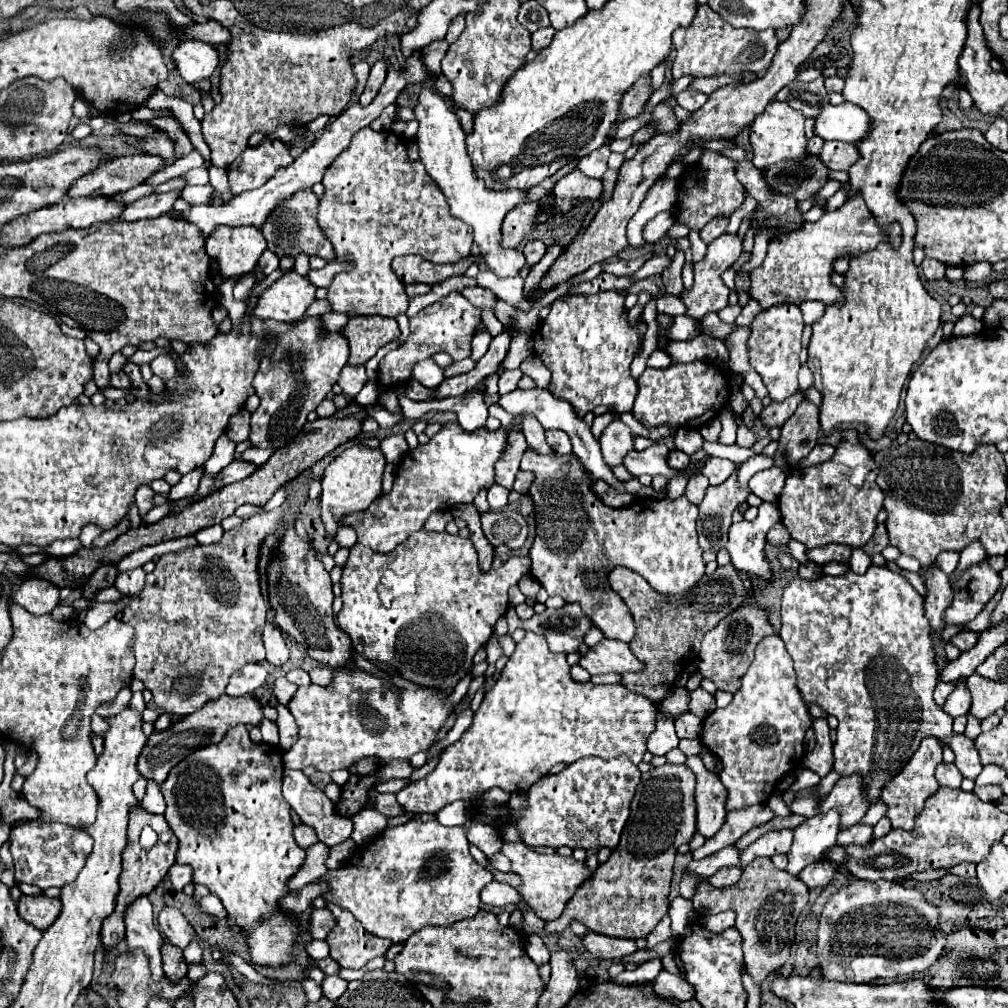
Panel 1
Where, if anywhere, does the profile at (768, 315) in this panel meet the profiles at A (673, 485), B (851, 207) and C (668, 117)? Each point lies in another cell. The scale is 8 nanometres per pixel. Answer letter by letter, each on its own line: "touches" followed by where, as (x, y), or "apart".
A: apart
B: touches (781, 303)
C: apart

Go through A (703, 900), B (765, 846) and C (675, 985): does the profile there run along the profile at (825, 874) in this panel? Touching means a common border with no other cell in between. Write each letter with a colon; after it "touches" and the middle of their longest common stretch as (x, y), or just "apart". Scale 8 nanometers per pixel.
A: touches (803, 883)
B: apart
C: apart

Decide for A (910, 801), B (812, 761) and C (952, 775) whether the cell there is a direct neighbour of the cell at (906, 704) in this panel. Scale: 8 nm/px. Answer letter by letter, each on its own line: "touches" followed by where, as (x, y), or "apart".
A: touches (902, 768)
B: touches (833, 756)
C: touches (958, 769)

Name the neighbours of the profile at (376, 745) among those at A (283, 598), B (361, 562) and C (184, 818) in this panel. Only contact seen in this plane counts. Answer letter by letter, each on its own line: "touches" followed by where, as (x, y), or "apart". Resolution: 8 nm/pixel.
A: touches (342, 667)
B: touches (421, 684)
C: touches (282, 759)

